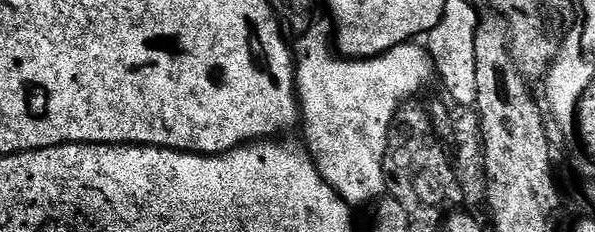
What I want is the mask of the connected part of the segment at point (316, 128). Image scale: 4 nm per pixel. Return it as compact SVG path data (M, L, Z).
M318 19L312 20L305 32L296 40L299 42L294 42L293 45L293 56L295 58L295 95L299 99L301 130L303 129L303 137L307 140L307 142L305 142L305 148L307 152L311 154L312 159L315 161L315 166L319 168L323 178L329 183L329 187L333 187L333 191L337 191L337 195L341 195L341 199L346 201L348 205L358 207L358 205L365 204L366 201L373 200L374 197L384 196L387 180L385 179L385 171L383 170L383 160L385 159L385 151L387 150L387 136L391 130L395 113L399 110L400 105L414 98L411 96L413 96L430 77L432 80L432 78L436 76L435 64L431 61L431 54L419 43L398 45L376 57L341 59L336 46L333 44L332 26L328 24L326 20L323 21L318 21Z

